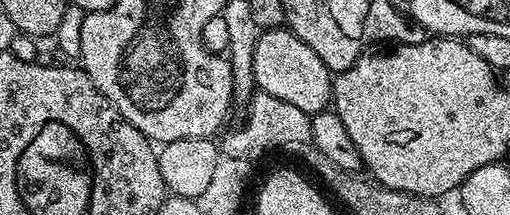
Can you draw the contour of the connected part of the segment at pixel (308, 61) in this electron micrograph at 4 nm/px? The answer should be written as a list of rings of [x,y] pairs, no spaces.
[[[290,29],[260,34],[253,49],[253,73],[258,90],[280,101],[289,101],[289,105],[297,105],[297,109],[309,116],[332,106],[333,73],[323,64],[321,57],[317,57],[317,53],[313,53],[313,49],[309,49],[309,45],[305,45],[305,41],[298,39]]]

